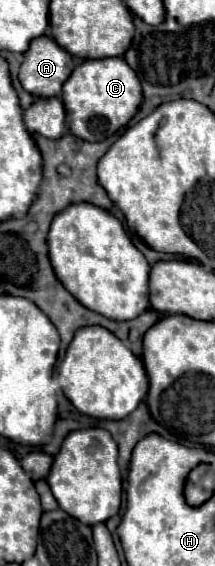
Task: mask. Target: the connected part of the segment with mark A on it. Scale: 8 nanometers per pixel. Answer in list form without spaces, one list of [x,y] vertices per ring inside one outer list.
[[[52,38],[32,40],[20,66],[20,84],[34,98],[60,96],[62,84],[74,70],[74,58]]]

